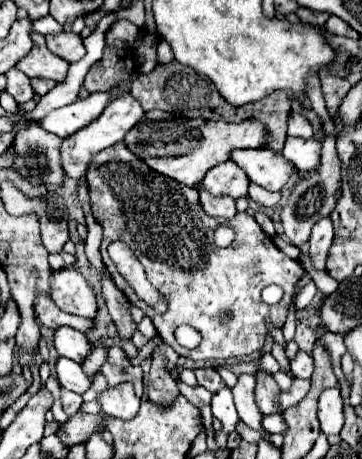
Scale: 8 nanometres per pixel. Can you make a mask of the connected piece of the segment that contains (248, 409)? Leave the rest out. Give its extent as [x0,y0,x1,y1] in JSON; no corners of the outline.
[232,374,262,430]

